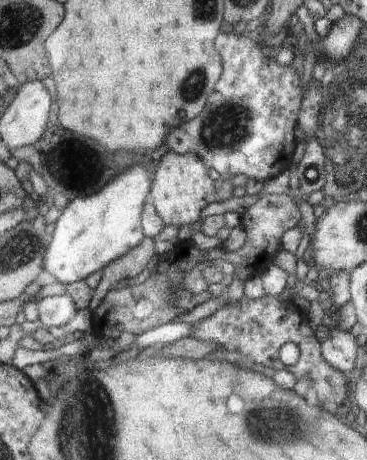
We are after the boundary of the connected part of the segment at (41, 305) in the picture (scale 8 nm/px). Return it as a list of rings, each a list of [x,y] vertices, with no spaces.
[[[67,292],[64,295],[41,298],[35,303],[35,308],[39,311],[40,319],[49,328],[74,322],[74,316],[80,313],[76,300]]]

